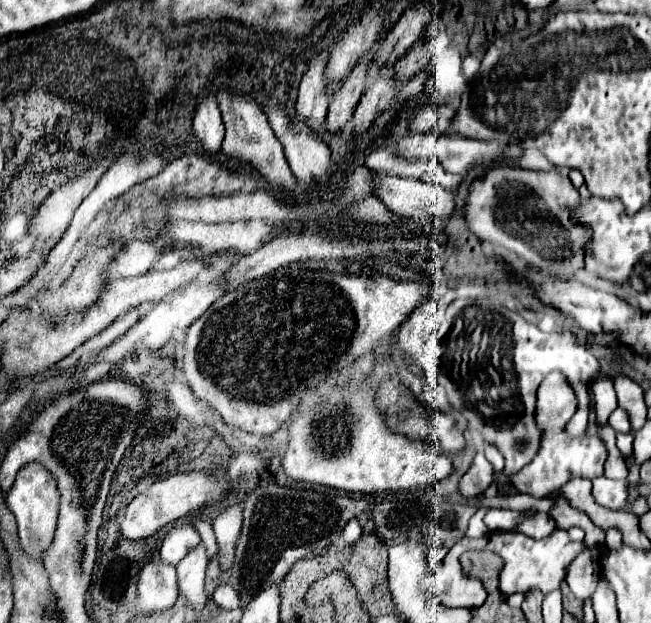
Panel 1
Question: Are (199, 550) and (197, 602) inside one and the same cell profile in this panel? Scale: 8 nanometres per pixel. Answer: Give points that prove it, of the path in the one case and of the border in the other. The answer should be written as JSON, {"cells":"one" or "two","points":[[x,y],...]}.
{"cells":"one","points":[[193,576]]}

